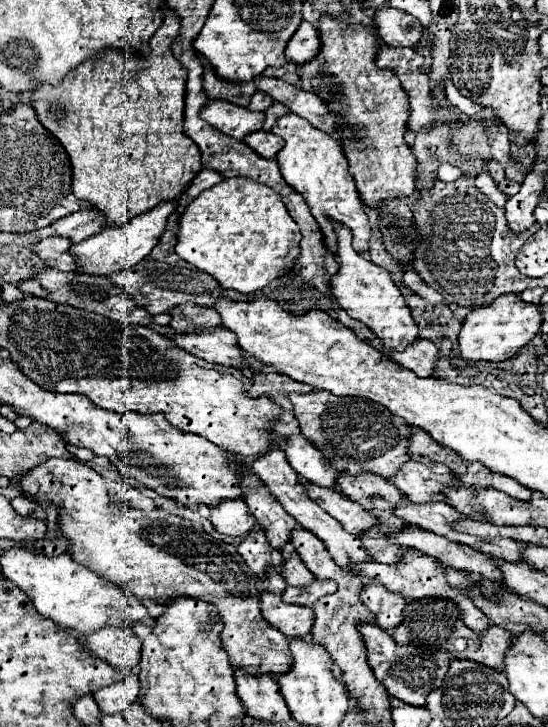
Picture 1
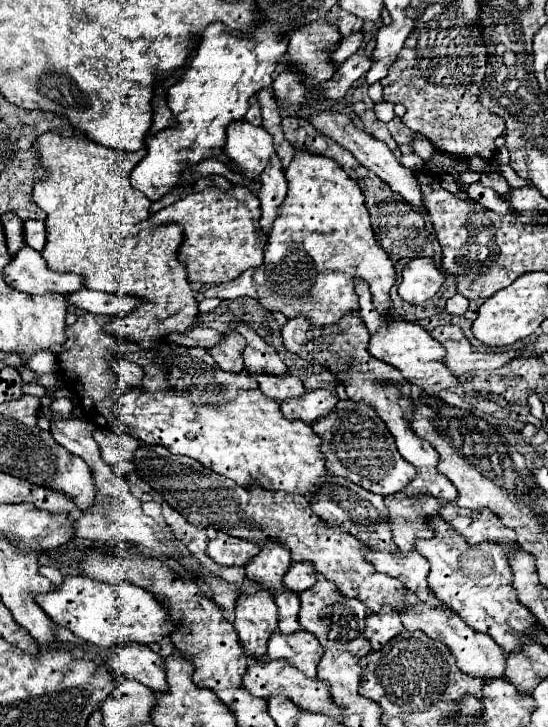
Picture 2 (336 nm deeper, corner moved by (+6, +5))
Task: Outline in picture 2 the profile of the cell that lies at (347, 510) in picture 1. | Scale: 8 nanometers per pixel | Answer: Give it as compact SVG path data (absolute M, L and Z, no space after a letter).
M366 549L364 553L366 561L374 565L380 573L386 573L394 579L400 579L406 589L414 591L422 601L426 601L432 607L438 607L440 601L430 593L426 575L428 575L428 561L414 549L408 553L382 553L376 549Z

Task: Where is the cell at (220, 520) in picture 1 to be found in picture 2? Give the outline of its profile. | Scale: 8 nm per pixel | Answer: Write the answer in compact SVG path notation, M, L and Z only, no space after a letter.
M218 533L216 539L208 541L208 555L222 565L244 565L260 551L258 543L244 541L238 537L230 537L226 533Z

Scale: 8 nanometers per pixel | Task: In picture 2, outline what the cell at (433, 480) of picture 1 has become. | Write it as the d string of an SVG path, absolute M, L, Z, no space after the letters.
M448 501L448 503L442 503L440 517L448 521L460 535L464 535L464 539L472 545L482 541L516 545L516 533L504 527L490 509L470 511L470 509L458 507L456 501Z

